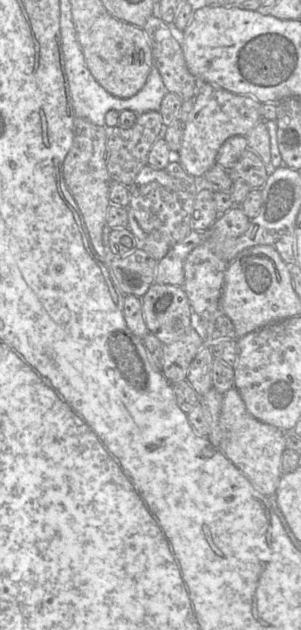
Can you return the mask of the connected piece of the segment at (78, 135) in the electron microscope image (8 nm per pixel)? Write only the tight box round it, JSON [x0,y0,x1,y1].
[63,118,112,259]

